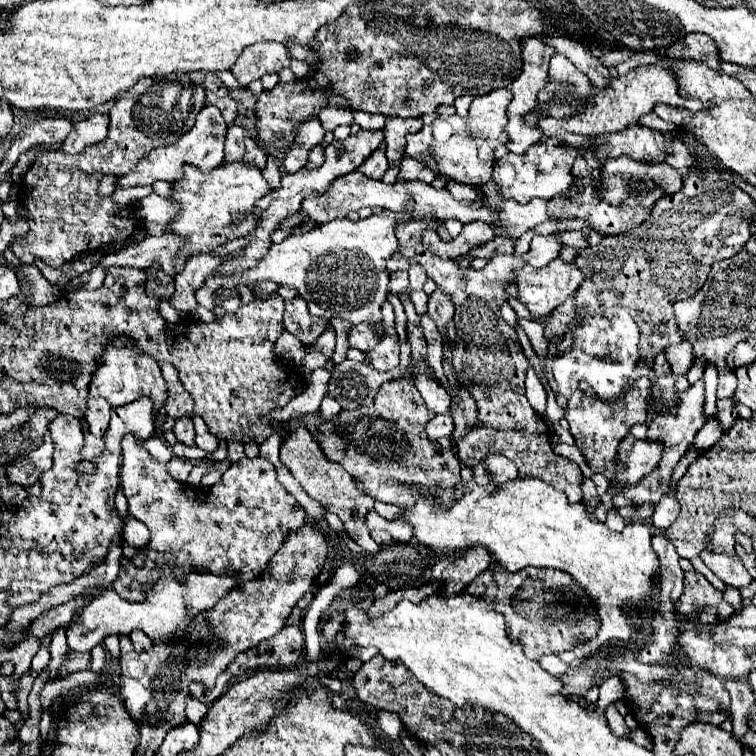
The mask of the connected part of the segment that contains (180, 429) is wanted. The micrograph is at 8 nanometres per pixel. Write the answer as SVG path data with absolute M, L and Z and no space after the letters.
M183 417L183 419L175 421L173 433L175 433L175 437L177 437L179 443L183 443L183 445L195 445L195 431L193 431L191 419Z

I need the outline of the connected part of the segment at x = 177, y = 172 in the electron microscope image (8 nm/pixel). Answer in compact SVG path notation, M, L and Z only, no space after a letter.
M205 105L201 109L201 113L197 113L195 125L193 125L193 129L189 133L179 137L179 141L173 143L173 145L153 149L147 157L143 157L139 161L139 167L129 171L127 175L117 177L115 179L115 187L127 189L127 187L137 187L137 185L151 185L157 179L173 183L179 177L183 177L183 165L193 165L193 167L197 167L203 173L211 171L211 169L215 169L215 167L219 167L223 163L225 135L227 135L227 123L225 123L221 111L217 107L213 107L213 105Z

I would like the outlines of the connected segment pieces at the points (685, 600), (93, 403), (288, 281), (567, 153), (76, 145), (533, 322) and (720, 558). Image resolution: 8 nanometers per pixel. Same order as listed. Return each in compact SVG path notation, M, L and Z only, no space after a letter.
M685 571L683 581L683 593L675 601L675 609L679 613L687 613L691 607L703 607L703 605L715 605L719 609L719 615L723 619L729 619L733 615L733 607L723 599L723 593L717 591L701 573L697 571Z
M89 399L85 419L89 421L89 429L95 437L101 437L105 433L109 423L109 411L111 411L111 405L105 399Z
M411 205L407 213L395 213L383 209L379 215L367 219L349 221L335 219L319 225L311 233L301 237L289 235L283 243L271 245L267 255L249 271L241 275L211 275L211 280L199 289L199 305L205 309L215 309L213 295L219 287L235 289L235 285L249 285L255 281L275 281L277 285L289 285L307 301L309 313L323 319L347 319L357 323L381 323L381 305L387 299L389 273L385 271L385 261L393 255L399 241L393 227L399 221L411 219Z
M561 135L561 137L545 137L543 141L531 145L523 155L505 155L497 161L493 171L493 181L503 199L515 199L517 203L529 203L531 199L551 199L559 193L565 193L571 187L571 163L575 157L589 145L589 137L579 135Z
M97 113L89 119L81 119L73 125L71 133L63 141L61 151L69 153L69 155L81 153L85 147L103 141L107 137L107 129L109 129L109 115L99 115Z
M517 317L517 323L521 325L521 329L527 333L527 337L531 339L537 355L541 361L547 359L547 341L543 341L543 329L545 325L537 319L527 319L527 317Z
M703 551L701 553L703 563L729 587L741 589L751 583L751 575L741 563L739 557L727 555L727 553L715 553L715 551Z

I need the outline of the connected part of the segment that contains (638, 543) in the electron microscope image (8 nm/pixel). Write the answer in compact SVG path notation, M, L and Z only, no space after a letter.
M539 479L507 481L501 489L495 489L493 483L481 487L469 481L461 483L455 495L457 499L451 511L439 511L433 501L419 497L417 505L401 515L401 519L413 525L419 545L449 557L471 545L483 545L499 565L505 565L513 573L527 565L553 567L569 573L579 587L585 587L591 597L599 599L601 629L595 637L597 651L611 641L629 641L643 629L619 605L643 601L651 593L659 571L659 559L651 547L647 523L629 523L621 533L611 531L605 523L593 519L583 503L569 505L561 491L555 491Z

